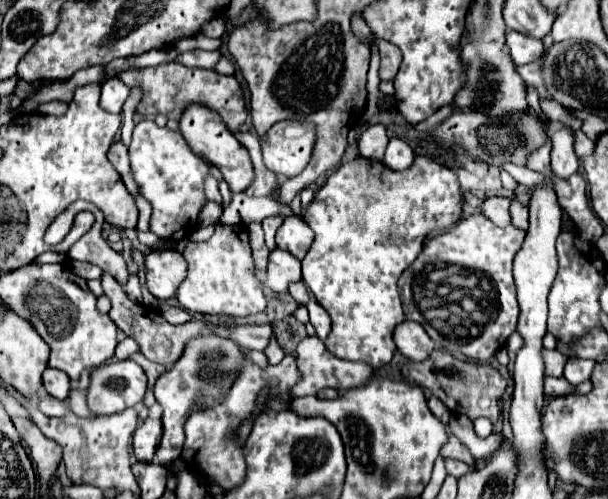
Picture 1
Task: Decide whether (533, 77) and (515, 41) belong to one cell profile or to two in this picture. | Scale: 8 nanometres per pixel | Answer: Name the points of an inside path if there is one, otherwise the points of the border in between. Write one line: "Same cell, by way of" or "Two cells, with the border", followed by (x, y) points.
Two cells, with the border (516, 66), (536, 62), (542, 55), (544, 55)

